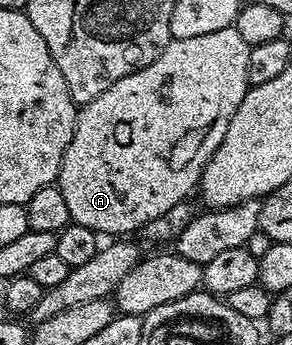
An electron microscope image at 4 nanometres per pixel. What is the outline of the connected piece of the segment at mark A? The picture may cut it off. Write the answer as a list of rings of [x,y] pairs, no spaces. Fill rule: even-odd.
[[[236,26],[218,29],[215,33],[203,33],[203,37],[170,38],[163,53],[159,53],[159,57],[155,57],[151,65],[127,77],[119,77],[119,81],[111,85],[111,89],[103,89],[103,93],[99,93],[95,101],[84,104],[77,112],[77,124],[71,141],[63,153],[63,161],[56,181],[56,186],[60,187],[67,201],[70,220],[102,236],[109,235],[105,237],[125,237],[133,233],[129,231],[140,232],[147,225],[147,221],[155,221],[155,217],[167,213],[167,209],[175,209],[175,205],[186,202],[192,196],[189,194],[192,191],[194,194],[198,190],[207,161],[213,156],[215,149],[219,149],[219,141],[223,141],[223,133],[227,133],[227,125],[231,125],[231,117],[235,117],[235,109],[239,109],[239,101],[243,101],[243,97],[249,92],[251,86],[247,77],[249,49],[249,43],[243,41],[243,37],[239,37]]]

